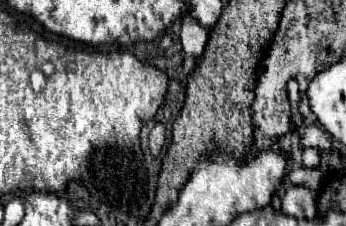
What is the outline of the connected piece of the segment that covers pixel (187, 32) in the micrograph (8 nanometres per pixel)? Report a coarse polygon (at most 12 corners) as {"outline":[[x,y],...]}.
{"outline":[[183,17],[181,43],[189,57],[199,59],[209,31]]}

